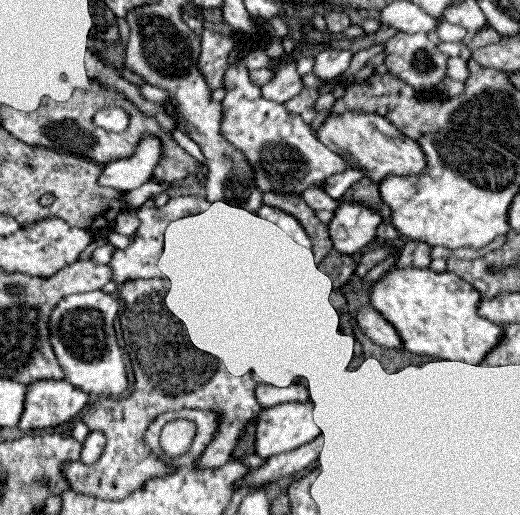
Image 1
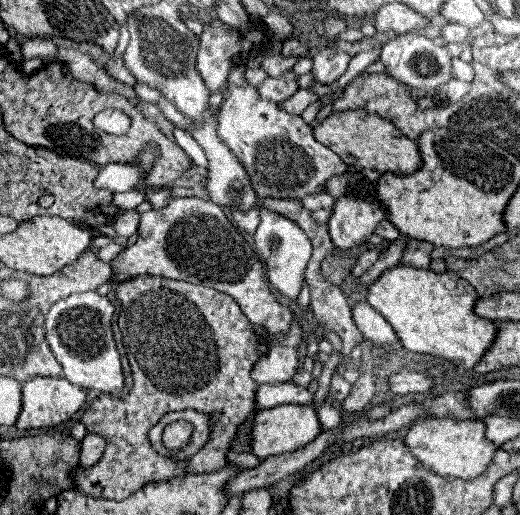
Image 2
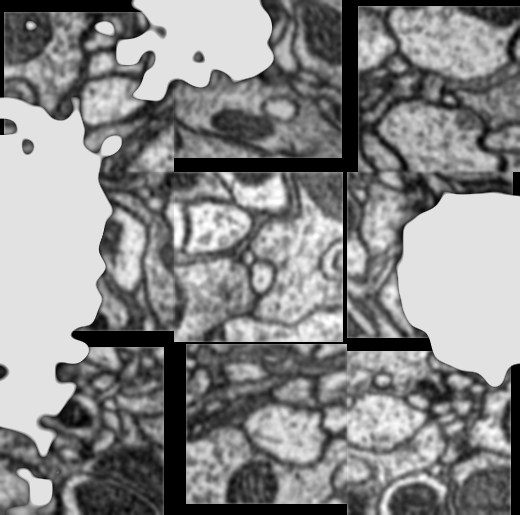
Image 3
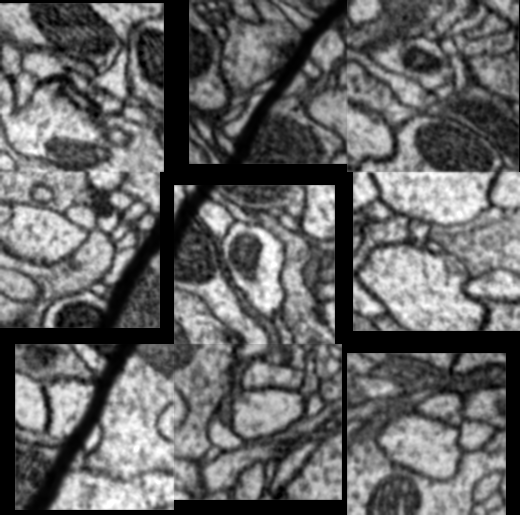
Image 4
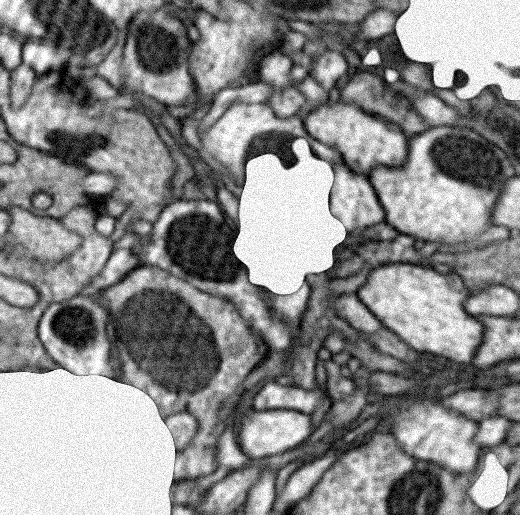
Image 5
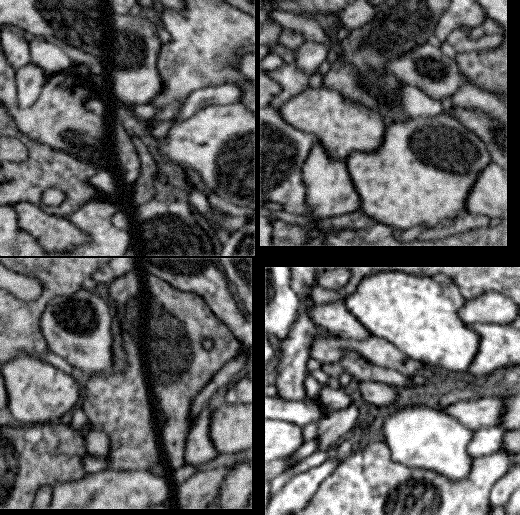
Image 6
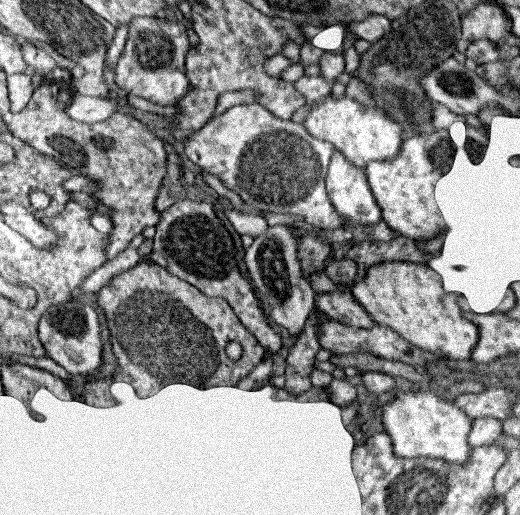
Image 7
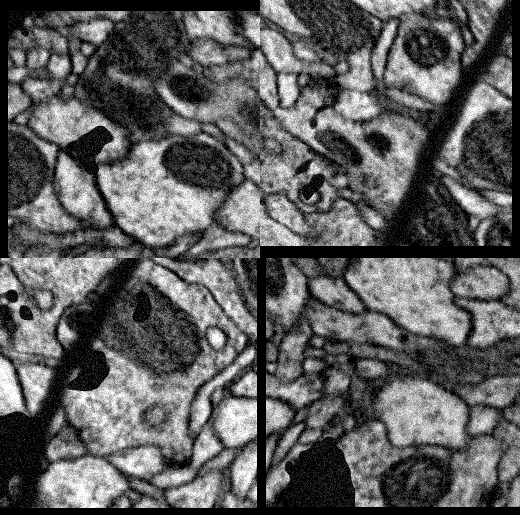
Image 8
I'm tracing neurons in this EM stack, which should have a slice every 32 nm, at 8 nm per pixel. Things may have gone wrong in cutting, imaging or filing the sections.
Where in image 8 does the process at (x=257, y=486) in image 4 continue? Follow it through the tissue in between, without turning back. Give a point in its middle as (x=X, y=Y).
(x=246, y=467)

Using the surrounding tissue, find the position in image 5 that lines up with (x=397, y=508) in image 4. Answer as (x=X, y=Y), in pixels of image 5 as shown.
(x=417, y=503)

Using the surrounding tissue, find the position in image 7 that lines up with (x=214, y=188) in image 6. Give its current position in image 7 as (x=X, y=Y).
(x=240, y=188)

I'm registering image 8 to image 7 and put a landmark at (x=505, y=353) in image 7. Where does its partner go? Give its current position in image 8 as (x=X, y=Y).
(x=502, y=341)

